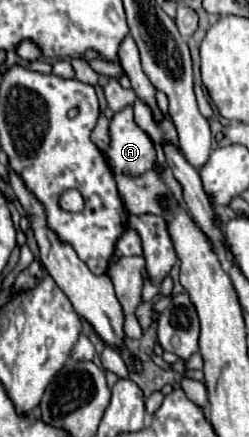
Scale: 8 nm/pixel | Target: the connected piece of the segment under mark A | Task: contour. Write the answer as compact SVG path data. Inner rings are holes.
M132 106L116 112L110 120L110 144L104 150L114 174L140 176L156 164L156 150L150 136L134 122Z

